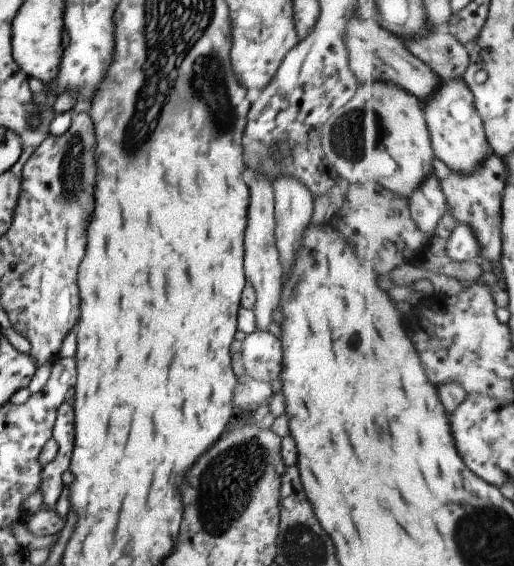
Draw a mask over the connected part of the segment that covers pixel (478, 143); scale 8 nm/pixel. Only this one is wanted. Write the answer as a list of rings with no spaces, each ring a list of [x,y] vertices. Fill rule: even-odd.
[[[465,78],[444,80],[439,92],[425,104],[433,146],[437,158],[443,161],[452,171],[464,175],[474,174],[479,167],[494,154],[488,141],[484,119],[476,109],[474,91],[466,83]]]

